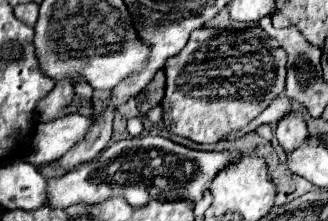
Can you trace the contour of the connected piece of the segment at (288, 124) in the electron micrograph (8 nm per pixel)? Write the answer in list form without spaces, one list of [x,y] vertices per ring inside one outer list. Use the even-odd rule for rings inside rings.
[[[302,110],[294,112],[292,116],[284,116],[284,120],[280,120],[280,124],[276,126],[276,138],[286,152],[292,150],[296,144],[300,144],[306,136],[308,136],[308,128]]]

